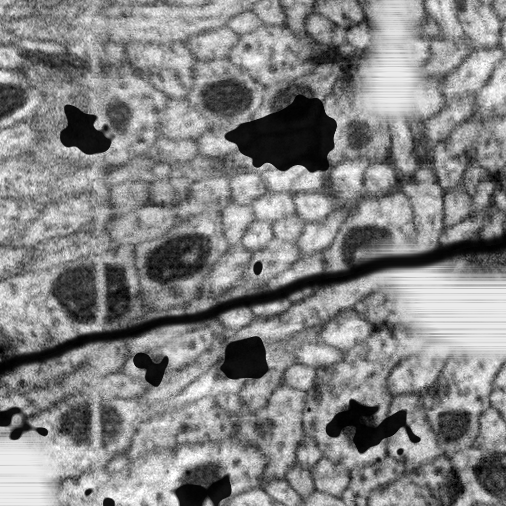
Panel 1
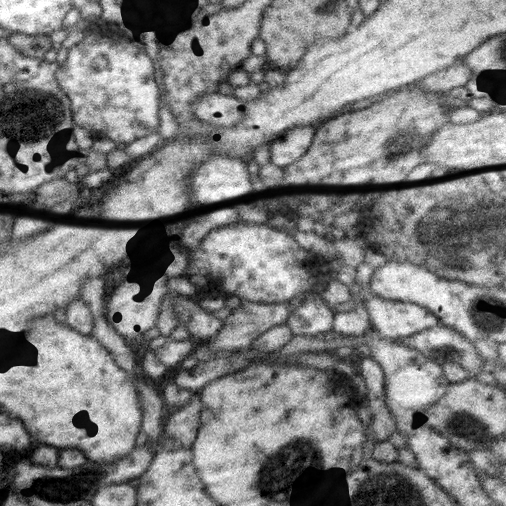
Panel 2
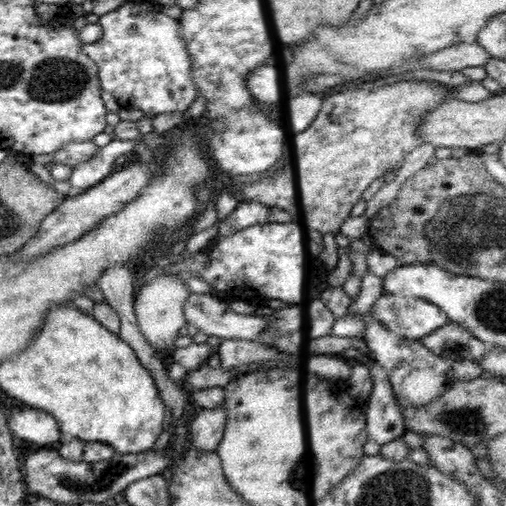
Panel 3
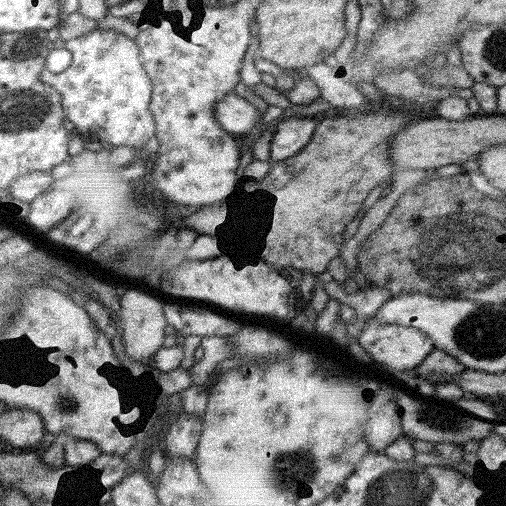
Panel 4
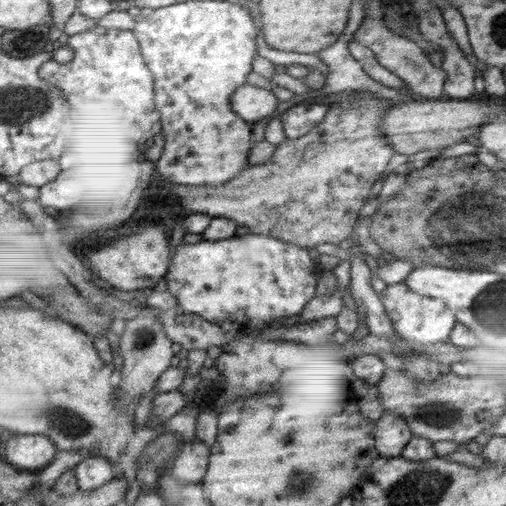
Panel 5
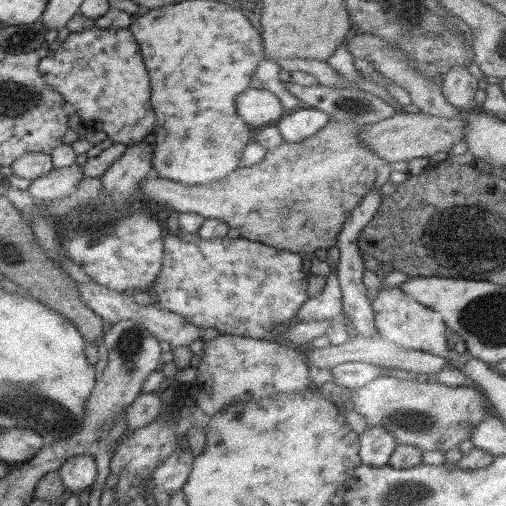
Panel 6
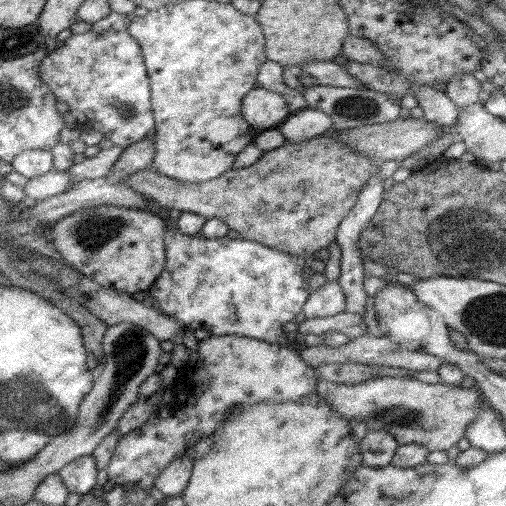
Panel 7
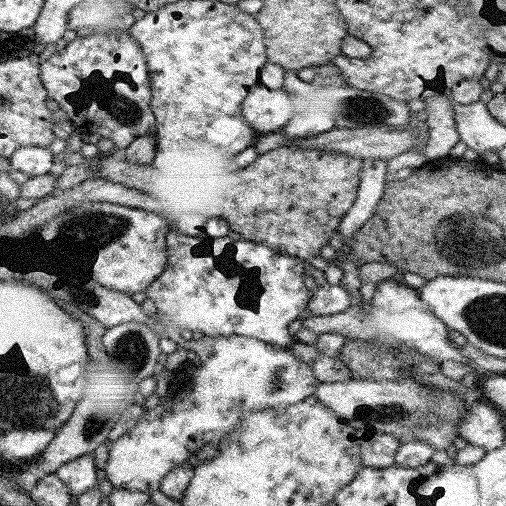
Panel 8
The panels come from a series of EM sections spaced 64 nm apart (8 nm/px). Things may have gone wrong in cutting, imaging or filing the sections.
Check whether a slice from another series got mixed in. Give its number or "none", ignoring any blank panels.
1

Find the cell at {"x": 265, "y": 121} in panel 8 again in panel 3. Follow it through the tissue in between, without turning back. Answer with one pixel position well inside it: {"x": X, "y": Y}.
{"x": 267, "y": 84}

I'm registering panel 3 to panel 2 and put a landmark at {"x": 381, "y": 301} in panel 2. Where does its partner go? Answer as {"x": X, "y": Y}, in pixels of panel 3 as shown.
{"x": 387, "y": 302}

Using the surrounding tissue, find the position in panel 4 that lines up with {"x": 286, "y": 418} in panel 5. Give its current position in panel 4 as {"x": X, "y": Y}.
{"x": 279, "y": 401}

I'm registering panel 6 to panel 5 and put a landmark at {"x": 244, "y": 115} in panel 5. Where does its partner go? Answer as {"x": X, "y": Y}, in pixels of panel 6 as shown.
{"x": 241, "y": 117}

